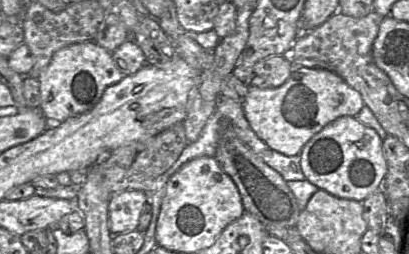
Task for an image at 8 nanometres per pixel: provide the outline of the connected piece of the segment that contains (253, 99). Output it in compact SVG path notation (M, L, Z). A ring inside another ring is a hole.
M294 67L287 81L276 88L248 86L243 111L255 134L271 149L285 155L300 155L305 144L339 117L356 117L364 107L358 91L334 72L321 68Z

